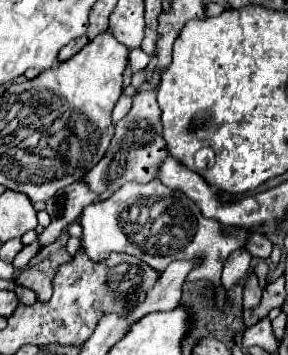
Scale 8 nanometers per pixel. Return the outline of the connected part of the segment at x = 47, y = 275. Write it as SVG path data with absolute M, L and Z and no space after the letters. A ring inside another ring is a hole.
M65 248L53 252L51 256L47 256L43 262L39 262L37 266L31 266L27 270L23 270L17 278L17 284L31 288L37 298L41 302L47 302L51 298L51 290L53 290L53 276L57 274L57 268L65 262L69 262L71 256L67 254Z

